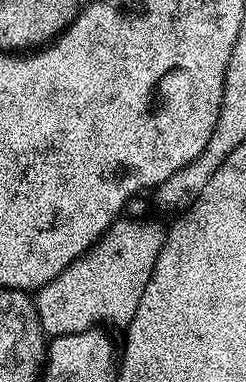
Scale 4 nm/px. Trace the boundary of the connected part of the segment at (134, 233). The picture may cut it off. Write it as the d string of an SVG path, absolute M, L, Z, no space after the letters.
M128 217L114 222L95 248L37 292L36 312L45 334L51 338L73 335L106 321L125 328L137 312L142 293L153 275L163 240L163 232L150 223L132 222Z

